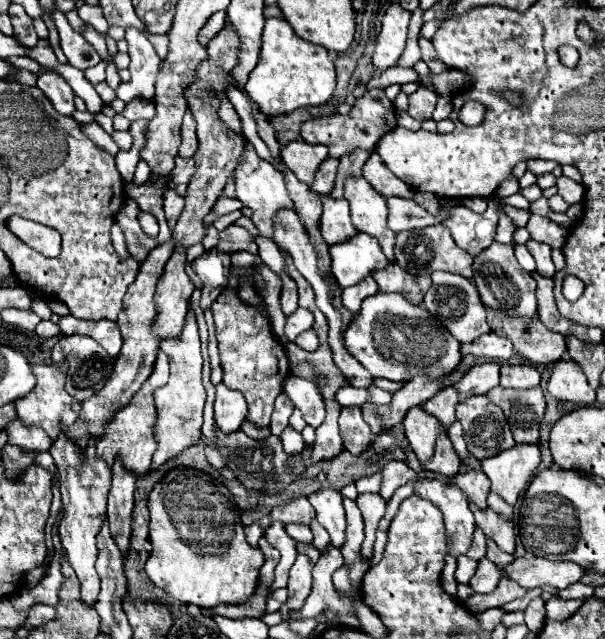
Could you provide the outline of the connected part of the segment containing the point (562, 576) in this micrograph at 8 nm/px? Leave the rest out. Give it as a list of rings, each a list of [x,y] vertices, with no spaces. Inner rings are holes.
[[[518,557],[514,563],[504,567],[504,575],[512,577],[524,589],[534,589],[542,585],[552,585],[556,589],[566,589],[568,585],[580,581],[584,577],[584,569],[580,565],[572,565],[570,561],[552,561],[546,557]]]

